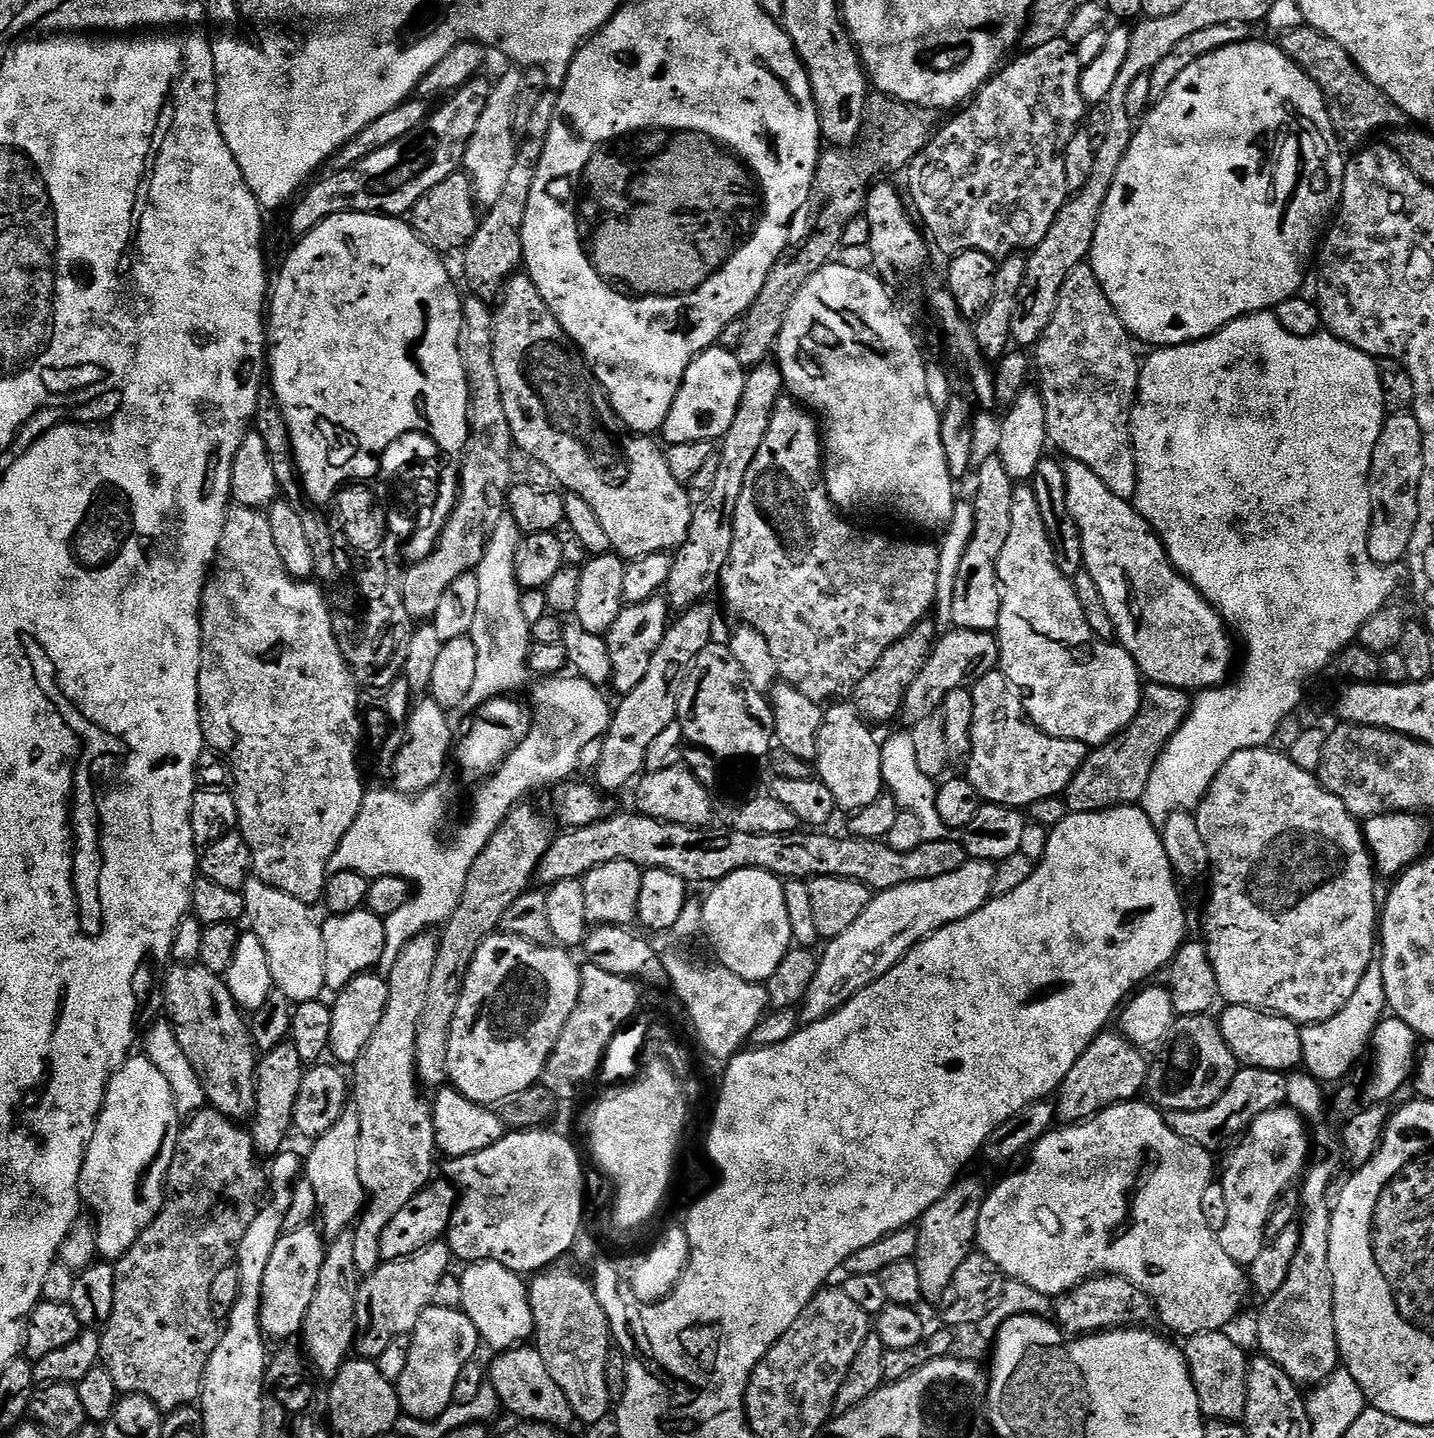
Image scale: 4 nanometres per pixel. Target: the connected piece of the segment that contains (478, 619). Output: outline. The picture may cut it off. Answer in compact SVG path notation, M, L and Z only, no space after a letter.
M506 514L498 526L494 526L482 562L475 571L478 578L478 614L474 614L470 635L474 650L478 650L478 671L474 674L470 694L466 694L466 705L472 710L482 707L487 700L516 694L512 692L518 691L530 680L528 649L533 643L532 629L530 617L524 613L524 604L520 601L522 589L514 574L514 554L518 554L521 539L520 527Z

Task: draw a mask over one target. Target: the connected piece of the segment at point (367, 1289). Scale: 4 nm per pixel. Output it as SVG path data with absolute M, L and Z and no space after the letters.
M437 1242L428 1244L422 1250L401 1260L385 1260L379 1268L372 1271L371 1275L363 1277L357 1290L355 1355L366 1360L379 1361L380 1355L395 1340L400 1340L403 1336L404 1339L411 1337L412 1331L418 1326L418 1318L422 1318L427 1308L433 1307L434 1289L437 1288L438 1282L442 1282L444 1276L449 1275L451 1268L448 1267L451 1264L454 1264L451 1248L447 1243Z

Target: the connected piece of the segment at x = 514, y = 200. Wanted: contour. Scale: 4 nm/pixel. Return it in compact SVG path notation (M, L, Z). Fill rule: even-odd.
M525 139L517 147L514 170L510 170L510 179L502 190L502 198L481 219L476 227L474 238L463 249L464 280L468 283L468 292L479 296L481 300L491 301L492 295L503 289L506 281L521 267L524 258L524 247L519 228L526 222L526 206L530 202L530 186L534 186L536 162L544 153L544 141Z

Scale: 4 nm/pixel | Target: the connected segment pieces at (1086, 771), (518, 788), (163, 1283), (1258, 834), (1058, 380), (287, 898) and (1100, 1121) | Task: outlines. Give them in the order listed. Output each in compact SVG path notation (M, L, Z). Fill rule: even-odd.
M1145 683L1140 709L1130 726L1118 733L1113 740L1093 747L1085 755L1082 766L1069 782L1068 789L1062 793L1062 798L1068 804L1068 811L1105 812L1108 808L1139 805L1146 790L1146 782L1150 782L1150 770L1154 770L1154 762L1158 762L1158 758L1168 747L1170 738L1174 738L1191 710L1192 700L1185 689Z
M544 678L532 688L532 712L530 708L530 723L526 738L512 753L504 759L496 771L479 785L476 797L472 800L472 817L456 832L453 840L439 840L440 831L448 824L448 800L433 790L413 798L411 795L389 790L389 792L365 791L364 801L358 810L358 818L354 818L354 826L346 830L346 838L336 848L334 858L328 863L329 873L344 869L350 872L367 873L369 877L400 876L414 885L414 895L408 899L406 906L384 920L384 929L389 945L399 950L409 940L419 936L420 933L439 929L447 924L448 919L458 910L458 902L462 898L462 890L466 890L466 878L470 874L470 866L482 854L486 842L502 826L502 822L513 812L519 804L529 799L531 792L544 788L547 784L559 785L569 778L577 775L578 754L589 742L601 739L611 725L613 705L603 696L601 689L589 680L571 678ZM376 840L412 840L412 848L395 848L394 845L379 844Z
M211 1106L187 1117L170 1162L162 1210L152 1227L114 1264L113 1314L102 1329L100 1364L120 1394L150 1398L164 1414L195 1405L200 1399L206 1366L222 1338L221 1325L210 1306L210 1286L222 1270L233 1267L236 1247L262 1207L260 1195L266 1192L266 1172L260 1169L251 1131L242 1127Z
M1268 746L1247 748L1230 762L1218 770L1214 782L1202 798L1202 802L1194 809L1198 822L1198 830L1202 833L1202 842L1206 842L1206 850L1210 850L1210 881L1212 889L1208 892L1208 905L1204 908L1204 937L1202 943L1208 950L1208 957L1214 966L1214 978L1218 978L1219 999L1225 1005L1240 1004L1244 1008L1259 1008L1262 1012L1271 1012L1284 1016L1287 1020L1295 1020L1297 1025L1326 1022L1350 1002L1354 990L1358 990L1358 982L1362 982L1362 974L1374 963L1378 952L1378 896L1376 900L1377 873L1374 871L1372 853L1364 841L1364 829L1361 821L1342 806L1334 794L1321 786L1313 773L1294 766L1290 757L1282 752L1273 752Z
M1091 263L1074 266L1060 291L1058 306L1044 337L1034 346L1034 372L1040 375L1038 391L1046 410L1048 439L1057 444L1067 459L1090 466L1118 498L1129 502L1136 499L1136 451L1132 445L1132 405L1136 403L1136 391L1140 389L1141 361L1132 353L1133 337L1124 329L1110 298L1102 290Z
M255 878L246 882L243 893L246 920L252 923L249 924L250 931L262 938L262 946L266 946L274 987L296 1004L321 999L326 982L326 942L323 927L312 917L313 909L298 898Z
M1134 1099L1129 1100L1127 1104L1115 1104L1083 1124L1060 1126L1046 1133L1032 1148L1027 1157L1028 1165L1021 1172L998 1181L993 1188L991 1185L990 1191L984 1197L984 1205L978 1218L976 1244L979 1251L983 1252L986 1258L990 1258L990 1262L994 1262L994 1266L998 1266L998 1270L1003 1272L1008 1280L1025 1283L1039 1294L1055 1298L1063 1296L1071 1288L1076 1288L1093 1276L1124 1276L1148 1295L1158 1320L1160 1316L1161 1322L1170 1331L1177 1332L1181 1338L1227 1329L1227 1324L1239 1314L1244 1291L1248 1292L1250 1285L1245 1269L1235 1264L1230 1254L1226 1254L1226 1250L1222 1250L1217 1233L1208 1225L1208 1216L1204 1213L1204 1195L1207 1194L1208 1183L1212 1180L1213 1157L1207 1148L1200 1148L1197 1144L1178 1138L1178 1134L1170 1130L1165 1113L1161 1109L1148 1102L1140 1103L1139 1099Z

